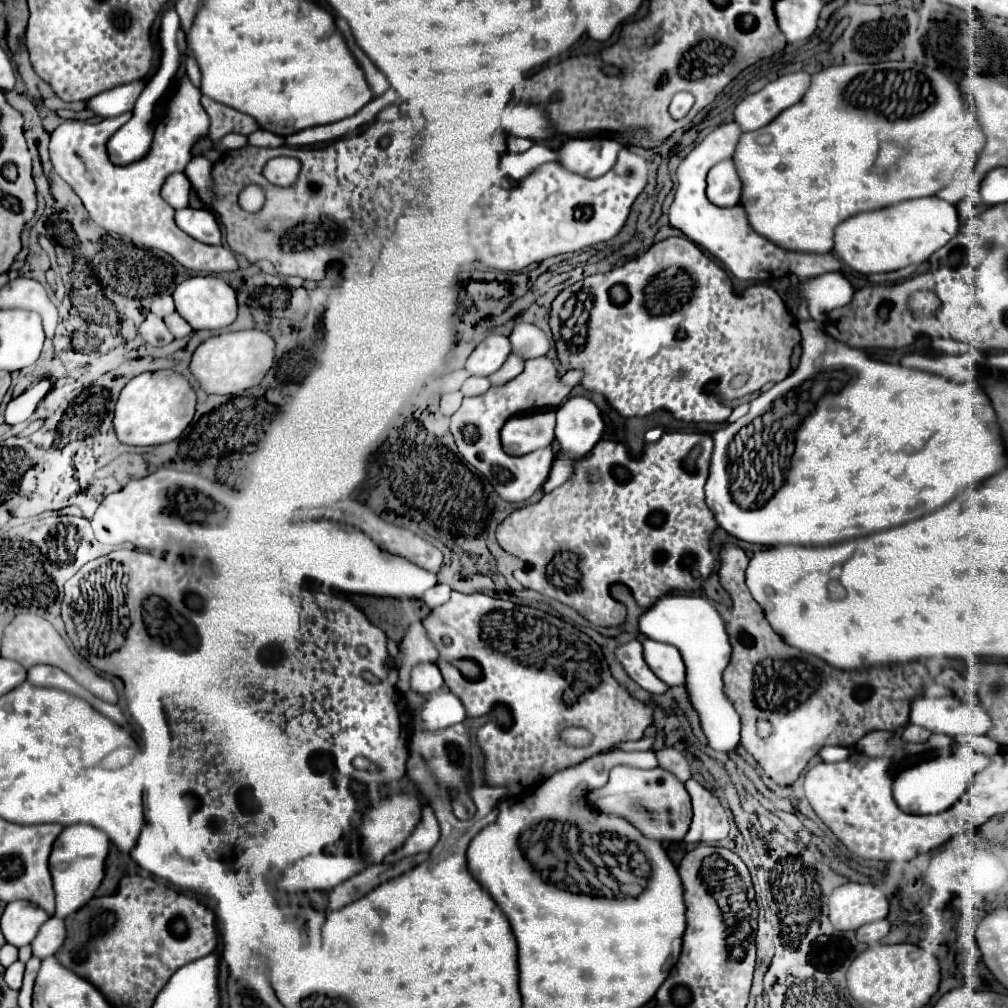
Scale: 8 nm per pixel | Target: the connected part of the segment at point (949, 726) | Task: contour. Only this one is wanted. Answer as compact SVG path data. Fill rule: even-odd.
M954 695L942 697L942 701L928 697L914 699L910 709L910 723L920 725L932 733L944 733L952 737L968 733L972 723L976 723L974 731L982 731L982 735L986 735L992 727L992 719L984 709L962 703Z

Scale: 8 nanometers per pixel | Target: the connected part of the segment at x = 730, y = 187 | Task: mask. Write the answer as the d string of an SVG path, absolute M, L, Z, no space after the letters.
M732 159L716 163L716 167L708 173L708 197L718 207L738 205L742 183L736 173L736 165Z

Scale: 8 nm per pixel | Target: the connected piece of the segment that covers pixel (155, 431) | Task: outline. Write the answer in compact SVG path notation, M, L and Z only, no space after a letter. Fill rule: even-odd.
M172 369L142 373L134 377L120 393L116 403L114 427L120 443L126 445L162 445L178 439L192 423L196 411L196 391L188 379Z

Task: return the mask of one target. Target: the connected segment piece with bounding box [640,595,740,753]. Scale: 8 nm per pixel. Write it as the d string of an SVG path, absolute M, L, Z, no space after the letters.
M664 595L640 617L640 631L662 643L680 645L682 659L686 663L686 689L690 701L700 715L702 731L708 739L708 745L714 751L732 751L740 741L740 715L734 705L724 695L722 671L730 663L730 643L724 627L724 619L716 607L704 597L688 595Z

